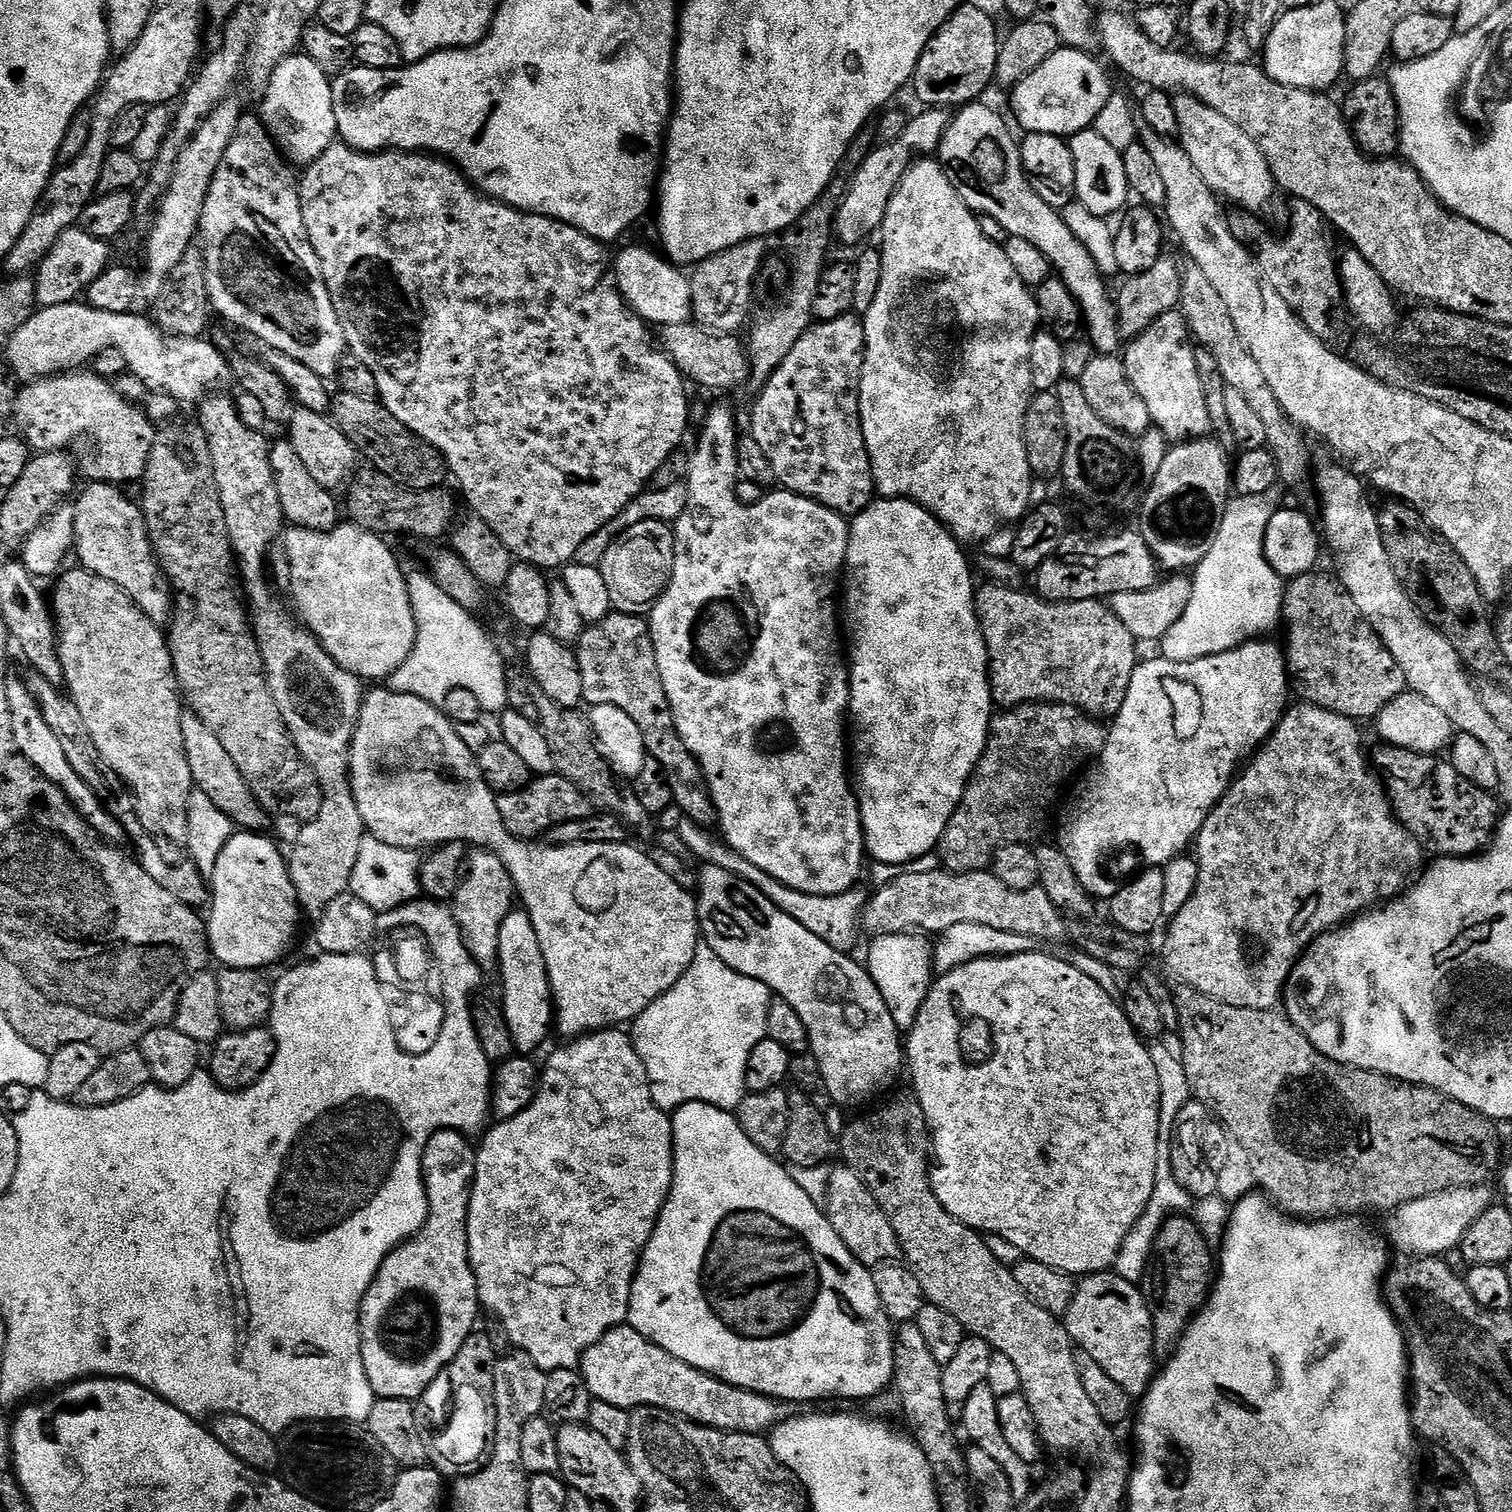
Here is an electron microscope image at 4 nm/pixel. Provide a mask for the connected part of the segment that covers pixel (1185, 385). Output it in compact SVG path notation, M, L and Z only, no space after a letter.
M1178 310L1162 314L1132 344L1123 349L1122 359L1126 374L1138 390L1138 398L1146 402L1153 425L1169 442L1187 442L1209 435L1212 423L1210 410L1206 410L1205 394L1201 379L1198 378L1197 363L1194 360L1193 337L1188 331L1188 323Z

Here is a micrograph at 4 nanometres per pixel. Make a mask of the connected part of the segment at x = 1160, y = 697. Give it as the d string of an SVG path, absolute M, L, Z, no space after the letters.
M1268 638L1250 640L1230 652L1197 660L1155 659L1137 663L1130 690L1126 690L1126 702L1114 713L1116 721L1107 729L1100 755L1075 781L1076 789L1060 824L1058 847L1078 874L1078 882L1097 901L1112 899L1108 882L1100 877L1100 856L1120 844L1140 844L1144 856L1148 856L1148 866L1163 866L1176 859L1200 835L1206 818L1228 793L1242 761L1271 736L1290 704L1283 647L1271 644Z

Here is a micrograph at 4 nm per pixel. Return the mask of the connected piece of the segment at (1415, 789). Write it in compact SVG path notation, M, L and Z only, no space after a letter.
M1380 746L1376 753L1371 753L1370 764L1387 791L1393 812L1421 846L1432 847L1437 857L1477 855L1495 837L1501 805L1489 789L1479 788L1458 774L1447 759L1440 759L1444 758Z

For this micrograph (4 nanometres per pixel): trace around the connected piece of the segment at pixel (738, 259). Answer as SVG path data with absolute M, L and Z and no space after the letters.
M763 239L743 240L738 242L738 246L730 246L730 250L722 250L710 258L701 260L691 269L692 315L695 323L733 334L739 333L739 328L744 323L744 327L749 323L756 275L759 274L760 267L764 264L764 255L768 252L764 244L767 243Z

